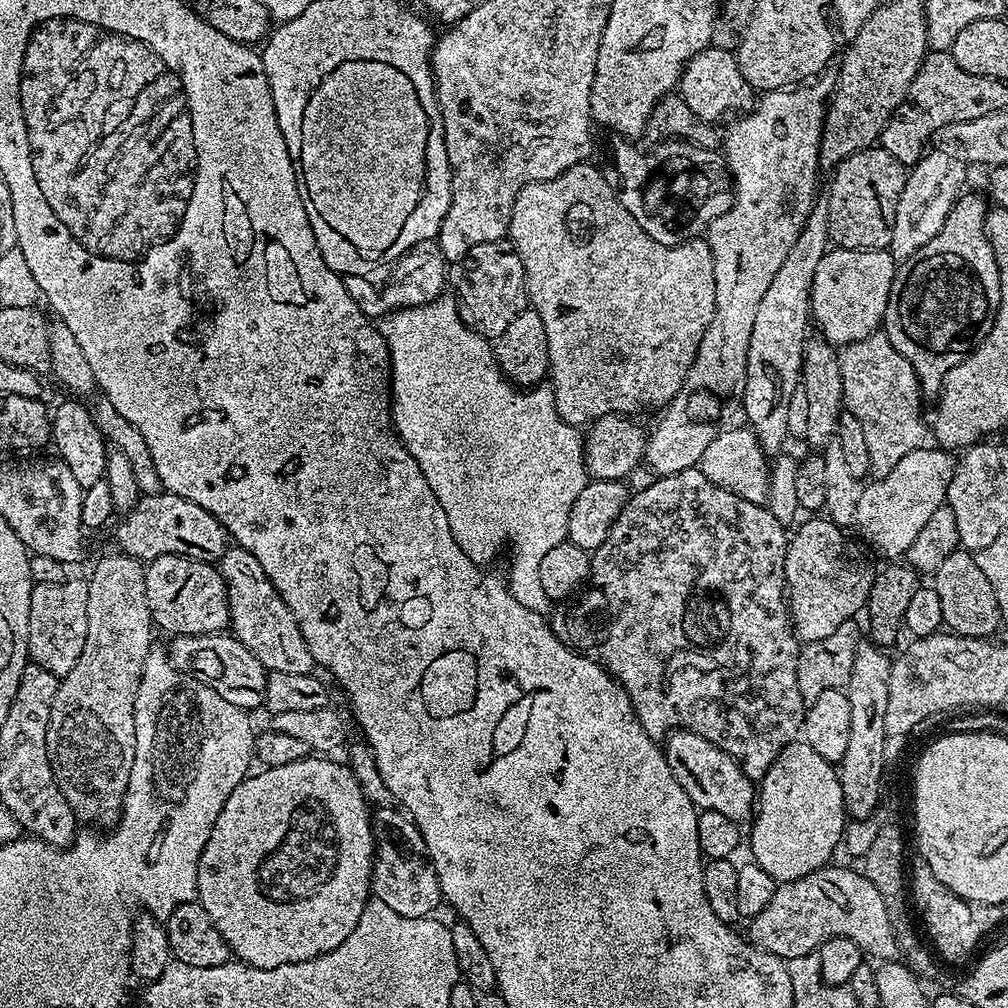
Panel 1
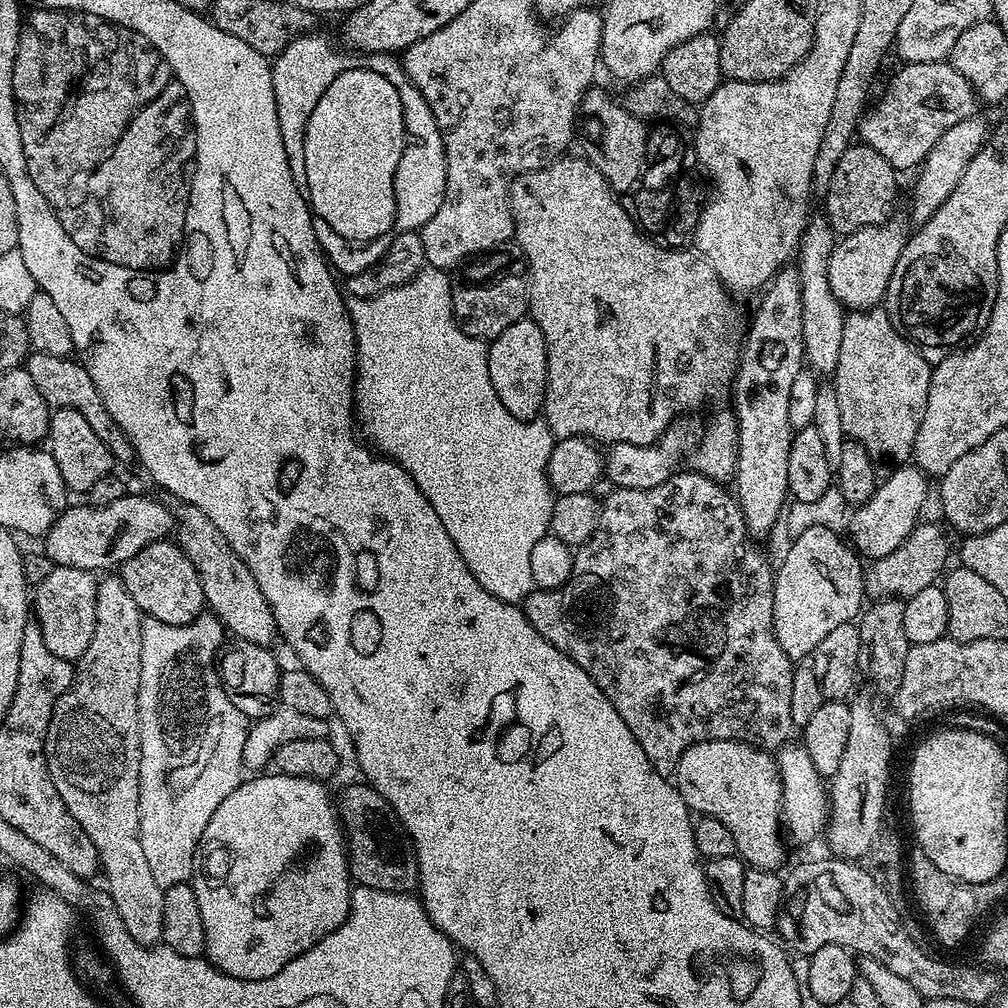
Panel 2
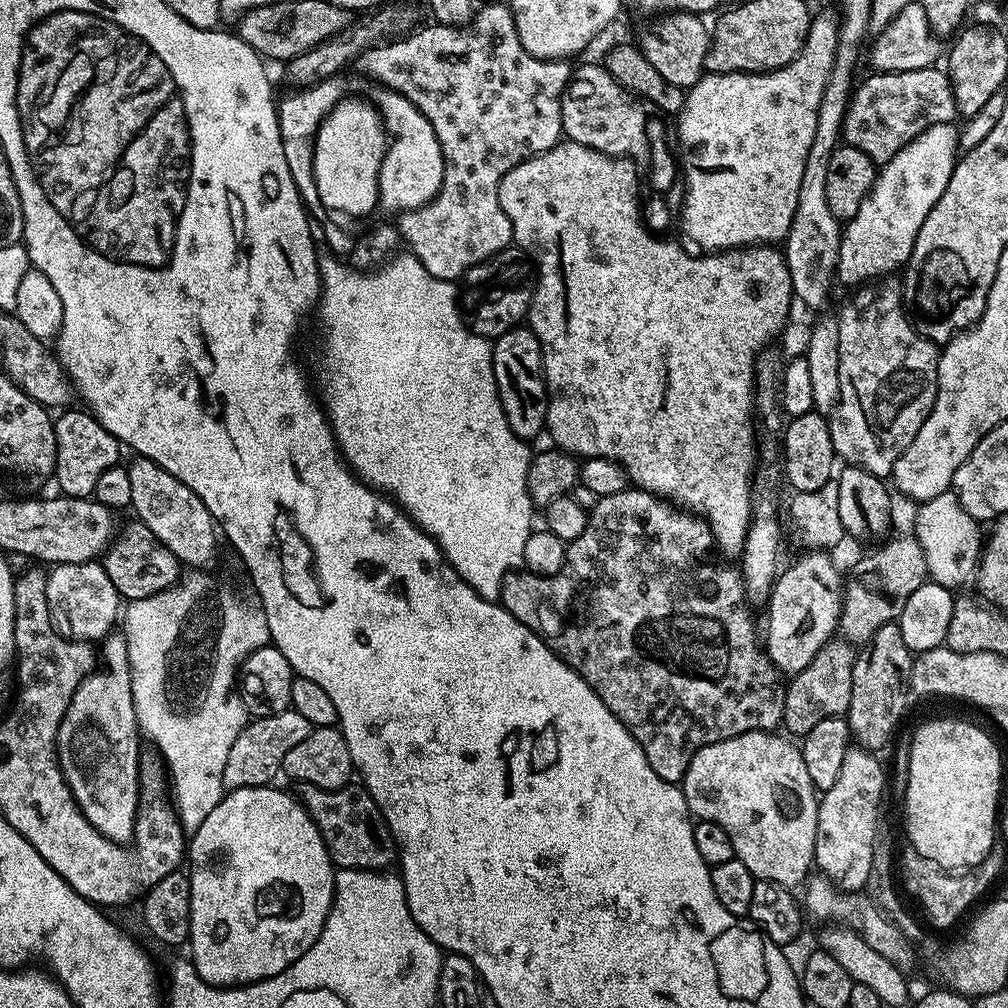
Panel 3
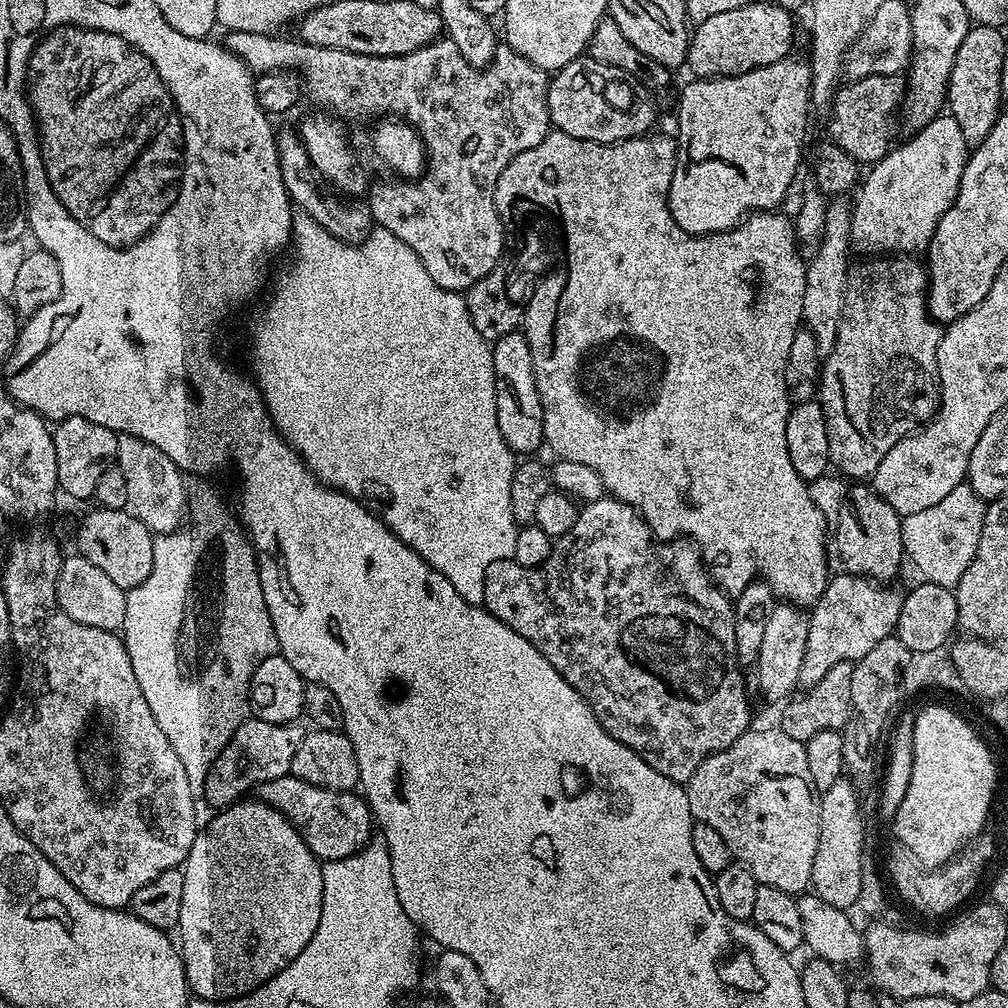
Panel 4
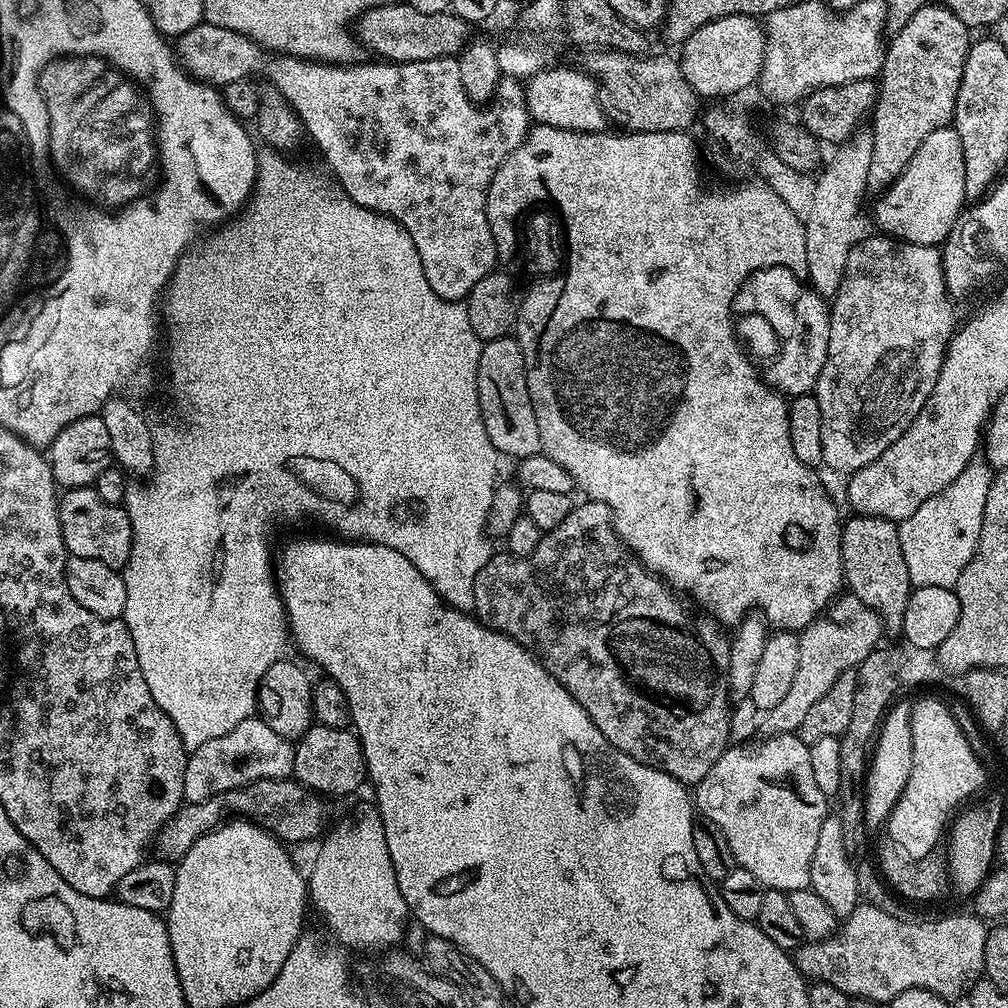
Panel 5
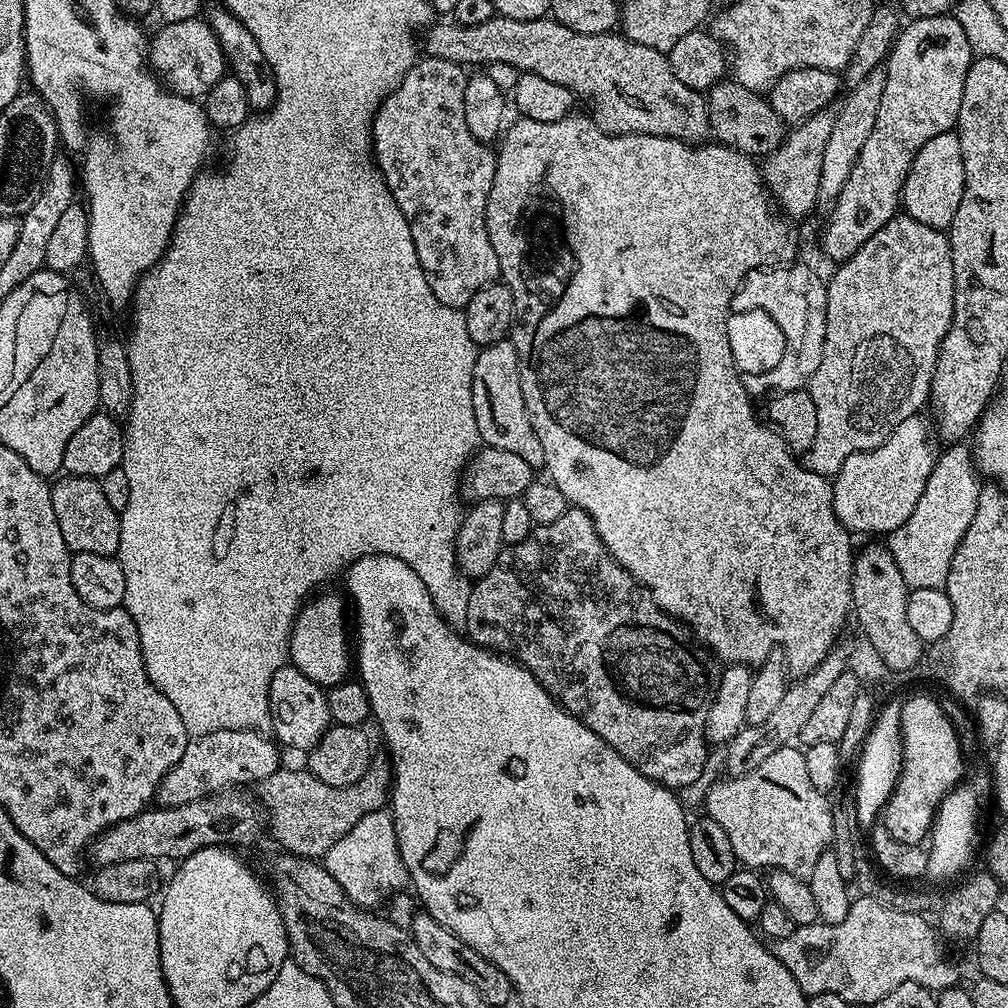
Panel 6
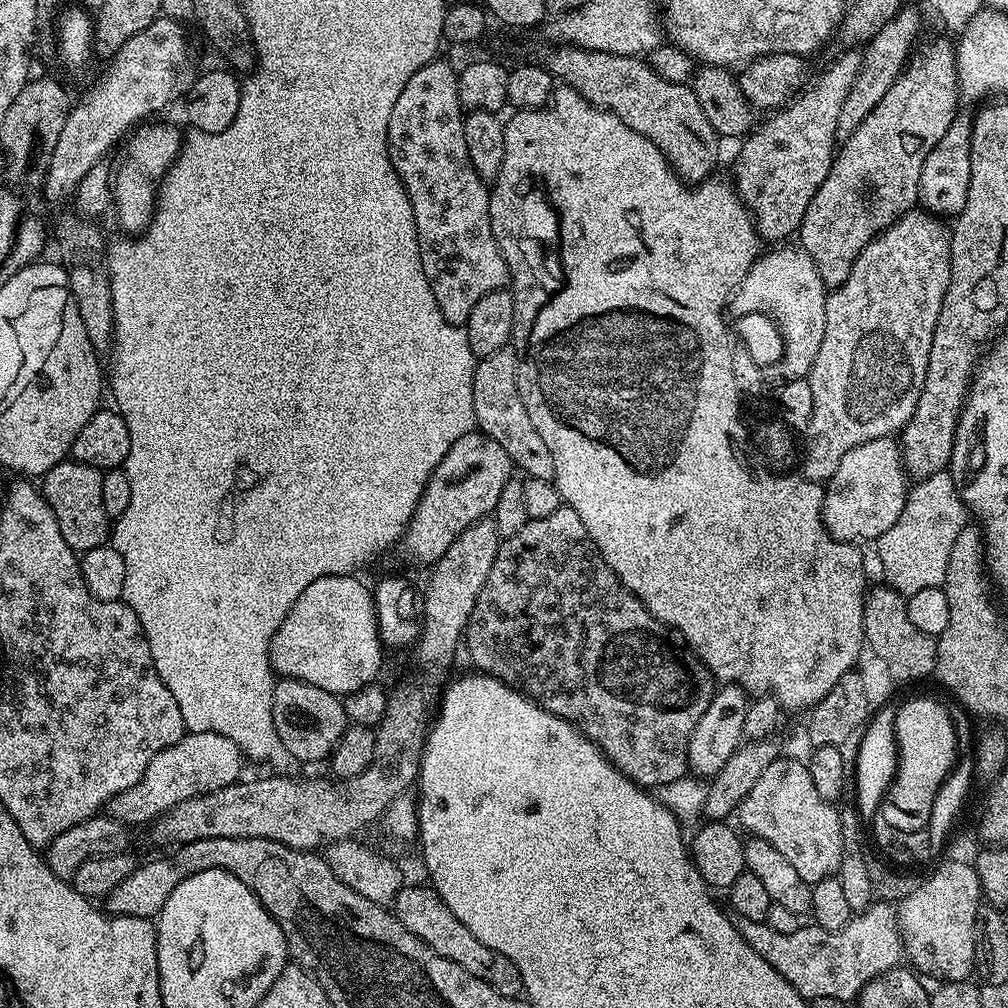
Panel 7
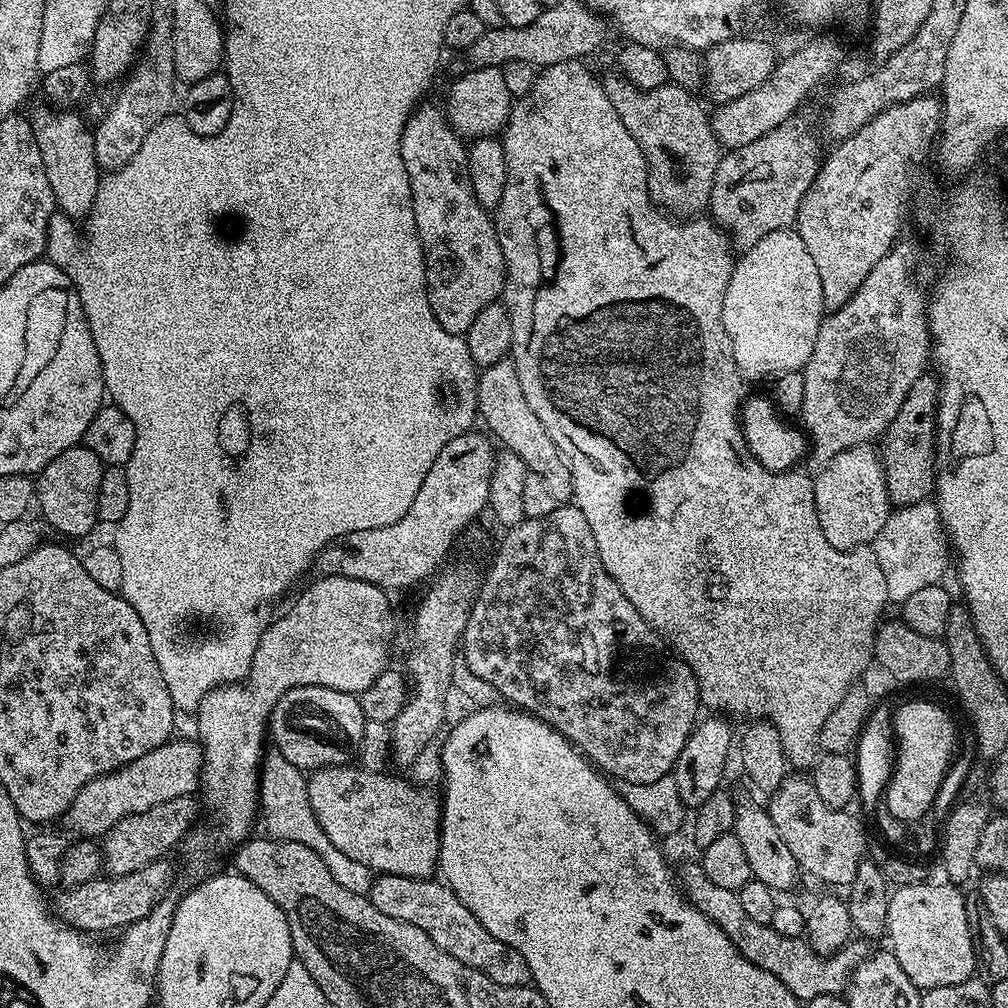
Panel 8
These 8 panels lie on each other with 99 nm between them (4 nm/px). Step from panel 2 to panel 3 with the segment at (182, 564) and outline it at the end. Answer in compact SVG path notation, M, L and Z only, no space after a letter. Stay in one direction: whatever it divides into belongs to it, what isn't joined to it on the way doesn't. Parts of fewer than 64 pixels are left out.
M131 523L125 526L124 533L122 533L122 528L118 539L102 557L106 574L110 574L110 582L114 582L121 597L128 602L150 598L154 594L172 587L182 575L182 565L176 559L176 555L170 550L166 550L166 546L162 546L162 542L158 542L158 538L154 538L154 534L150 534L150 530L145 524Z

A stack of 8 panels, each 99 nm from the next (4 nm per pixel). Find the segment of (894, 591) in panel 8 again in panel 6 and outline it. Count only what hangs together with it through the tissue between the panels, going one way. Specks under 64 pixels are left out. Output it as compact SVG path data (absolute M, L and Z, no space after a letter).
M965 441L949 445L936 459L914 513L889 535L888 547L902 578L910 590L934 589L947 585L950 562L965 531L974 520L982 484L972 459L971 445Z

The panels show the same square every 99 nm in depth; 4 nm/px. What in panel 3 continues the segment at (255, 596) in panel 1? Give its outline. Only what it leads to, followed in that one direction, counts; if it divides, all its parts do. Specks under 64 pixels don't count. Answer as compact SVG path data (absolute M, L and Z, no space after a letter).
M136 456L133 461L133 464L127 465L127 469L130 474L130 508L136 511L135 519L145 524L150 534L154 534L154 538L158 538L166 550L175 554L181 565L196 570L207 569L207 564L216 556L218 529L202 498L198 498L190 486L178 482L174 474L150 462L150 458Z

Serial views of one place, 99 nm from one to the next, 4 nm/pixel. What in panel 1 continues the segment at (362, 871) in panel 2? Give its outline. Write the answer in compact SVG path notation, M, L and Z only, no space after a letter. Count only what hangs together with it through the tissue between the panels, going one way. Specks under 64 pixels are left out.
M399 807L380 808L372 812L372 837L376 843L376 854L372 858L371 895L377 900L386 902L390 910L402 914L404 918L422 918L432 916L435 908L442 904L438 874L428 857L426 842L413 822Z

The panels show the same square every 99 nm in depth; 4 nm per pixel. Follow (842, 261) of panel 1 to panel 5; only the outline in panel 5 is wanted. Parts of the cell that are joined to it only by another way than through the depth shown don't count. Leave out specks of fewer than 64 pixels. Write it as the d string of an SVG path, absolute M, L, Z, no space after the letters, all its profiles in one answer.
M955 127L926 134L926 142L918 146L914 158L910 158L896 180L883 189L881 196L884 197L876 204L876 224L883 235L911 244L943 245L966 204L962 138L958 138Z

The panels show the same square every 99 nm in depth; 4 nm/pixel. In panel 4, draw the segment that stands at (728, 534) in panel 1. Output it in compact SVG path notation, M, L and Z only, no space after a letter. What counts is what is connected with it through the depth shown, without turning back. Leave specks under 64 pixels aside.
M605 494L600 500L584 504L580 508L578 518L566 534L555 537L550 558L542 562L542 566L531 568L522 566L517 560L503 560L494 562L486 569L484 575L484 602L483 607L487 608L494 618L506 622L510 630L522 634L526 642L534 645L578 690L578 694L590 706L590 710L602 722L602 726L622 746L630 746L634 754L638 754L658 774L677 782L686 782L698 770L698 766L708 756L715 752L726 750L743 732L749 731L754 713L754 705L748 701L748 688L744 685L744 676L741 665L736 658L736 639L734 638L734 604L729 593L722 591L716 581L712 579L702 557L700 549L688 542L661 542L652 535L650 526L640 516L635 508L631 508L626 502L617 500L615 496Z

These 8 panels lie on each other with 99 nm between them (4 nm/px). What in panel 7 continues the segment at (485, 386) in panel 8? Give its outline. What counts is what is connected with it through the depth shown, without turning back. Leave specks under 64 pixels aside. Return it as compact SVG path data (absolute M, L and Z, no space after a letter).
M509 346L502 350L494 350L494 354L479 357L474 370L474 414L476 428L485 436L494 438L502 450L512 459L517 469L524 471L525 477L533 476L543 480L554 477L554 458L550 458L550 450L546 450L546 442L542 442L538 430L534 430L534 422L530 422L530 414L526 414L526 406L522 406L522 394L518 394L518 358L516 349Z

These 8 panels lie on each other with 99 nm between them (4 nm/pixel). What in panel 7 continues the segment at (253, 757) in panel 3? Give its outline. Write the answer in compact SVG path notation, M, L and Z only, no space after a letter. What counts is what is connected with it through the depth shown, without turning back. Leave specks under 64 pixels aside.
M188 732L181 740L174 742L174 746L162 750L149 762L138 783L111 800L110 814L129 826L147 825L163 812L178 806L178 802L186 802L186 798L217 792L227 784L235 784L241 779L240 771L244 764L244 753L230 738L217 732Z

